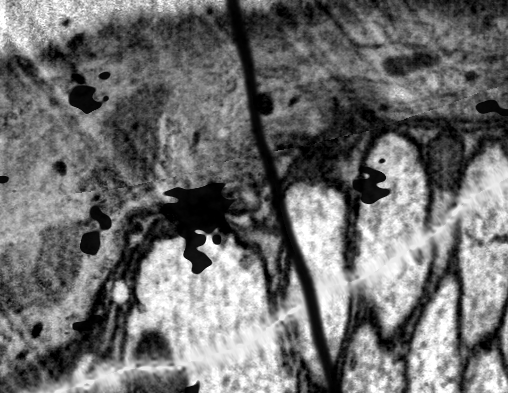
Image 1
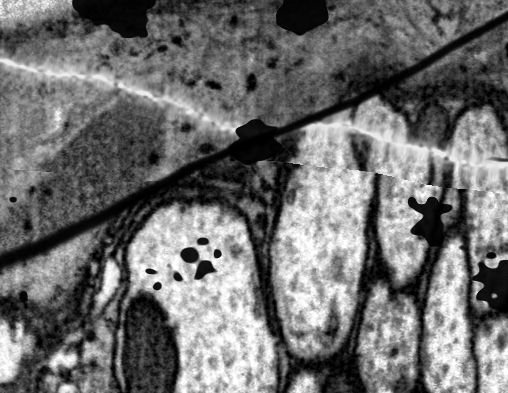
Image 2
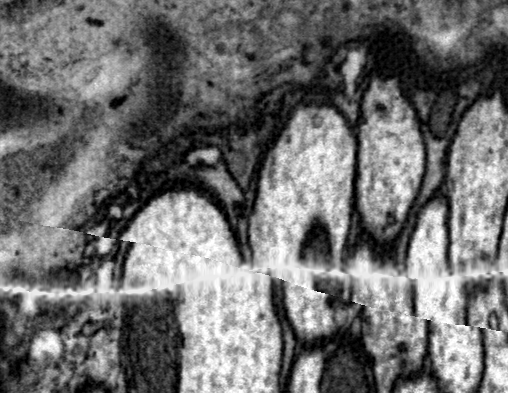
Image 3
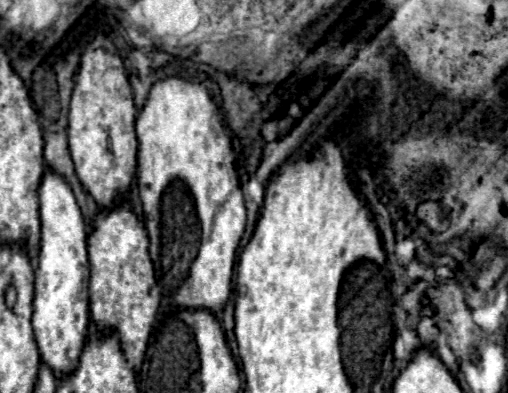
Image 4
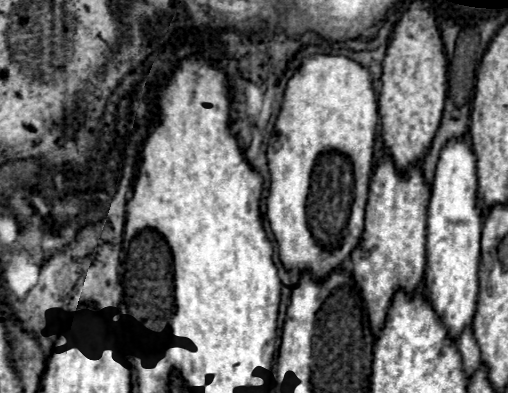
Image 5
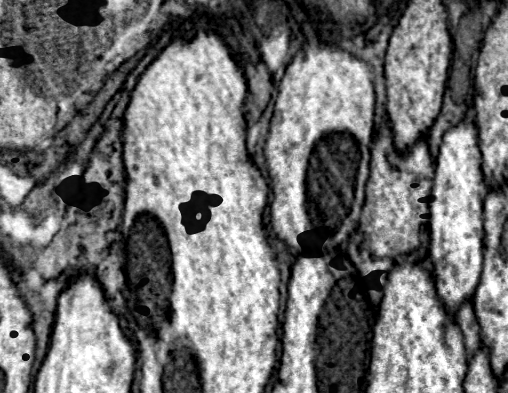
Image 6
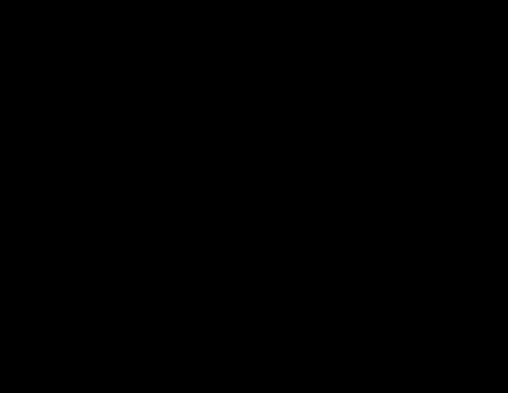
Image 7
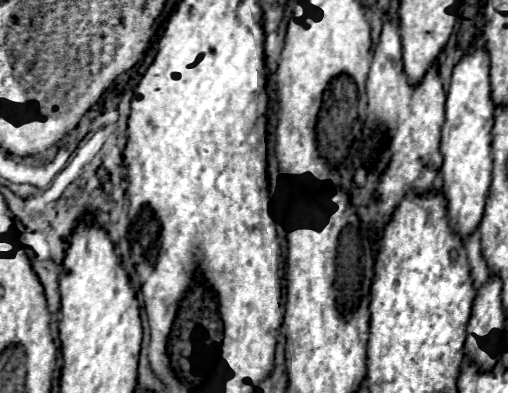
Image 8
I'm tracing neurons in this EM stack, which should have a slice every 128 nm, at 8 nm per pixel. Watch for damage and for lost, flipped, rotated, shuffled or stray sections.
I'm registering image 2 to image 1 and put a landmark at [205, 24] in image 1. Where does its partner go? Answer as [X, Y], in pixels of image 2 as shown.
[194, 30]

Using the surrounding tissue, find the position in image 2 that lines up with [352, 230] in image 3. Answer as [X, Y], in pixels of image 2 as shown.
[374, 223]

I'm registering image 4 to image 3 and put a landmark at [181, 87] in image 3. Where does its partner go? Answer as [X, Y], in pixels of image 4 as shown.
[313, 88]

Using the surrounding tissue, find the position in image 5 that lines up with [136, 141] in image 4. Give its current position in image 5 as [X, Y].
[373, 133]

